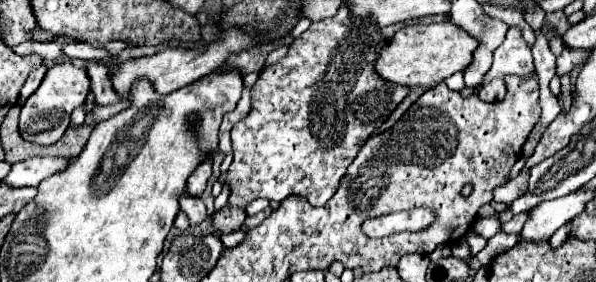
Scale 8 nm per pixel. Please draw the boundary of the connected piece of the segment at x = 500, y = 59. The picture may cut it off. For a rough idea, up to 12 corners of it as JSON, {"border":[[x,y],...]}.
{"border":[[508,28],[482,82],[534,70],[530,46]]}

